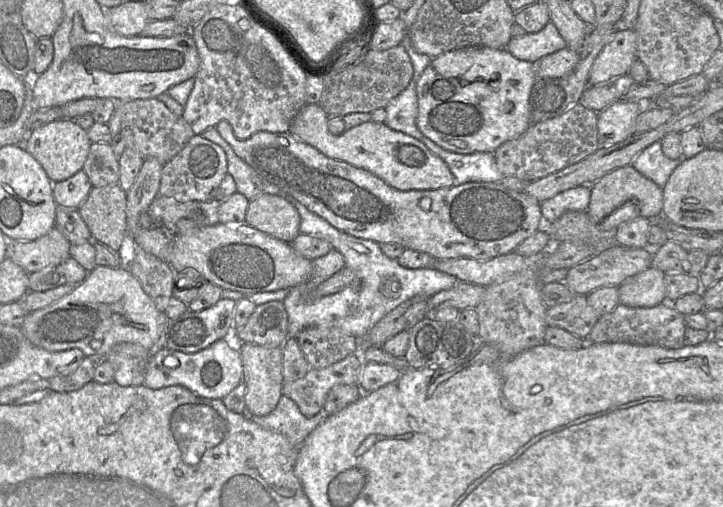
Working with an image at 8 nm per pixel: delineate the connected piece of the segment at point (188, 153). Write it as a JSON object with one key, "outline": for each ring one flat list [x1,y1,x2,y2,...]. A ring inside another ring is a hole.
{"outline":[[194,135,169,162,163,165,159,194,178,202,214,200,219,186,228,173,227,157,216,143]]}

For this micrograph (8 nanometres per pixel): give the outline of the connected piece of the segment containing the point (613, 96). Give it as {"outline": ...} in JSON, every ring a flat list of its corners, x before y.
{"outline":[[624,74,596,86,588,86,583,91,579,104,599,113,612,103,624,98,634,82,629,74]]}

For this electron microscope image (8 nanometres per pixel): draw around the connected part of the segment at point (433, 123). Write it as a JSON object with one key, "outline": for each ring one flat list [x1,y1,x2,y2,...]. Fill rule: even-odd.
{"outline":[[465,47,444,52,432,59,416,84,418,98,417,127,426,137,436,144,455,153,471,154,474,152,494,152,501,144,518,137,532,125,529,98,536,79,533,64,529,61,517,59,506,48]]}

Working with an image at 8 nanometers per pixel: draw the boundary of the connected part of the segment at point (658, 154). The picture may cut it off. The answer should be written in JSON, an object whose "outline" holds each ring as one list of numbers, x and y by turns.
{"outline":[[656,141,642,150,633,159,631,165,663,189,680,162,680,159,666,157,662,151,661,142]]}

